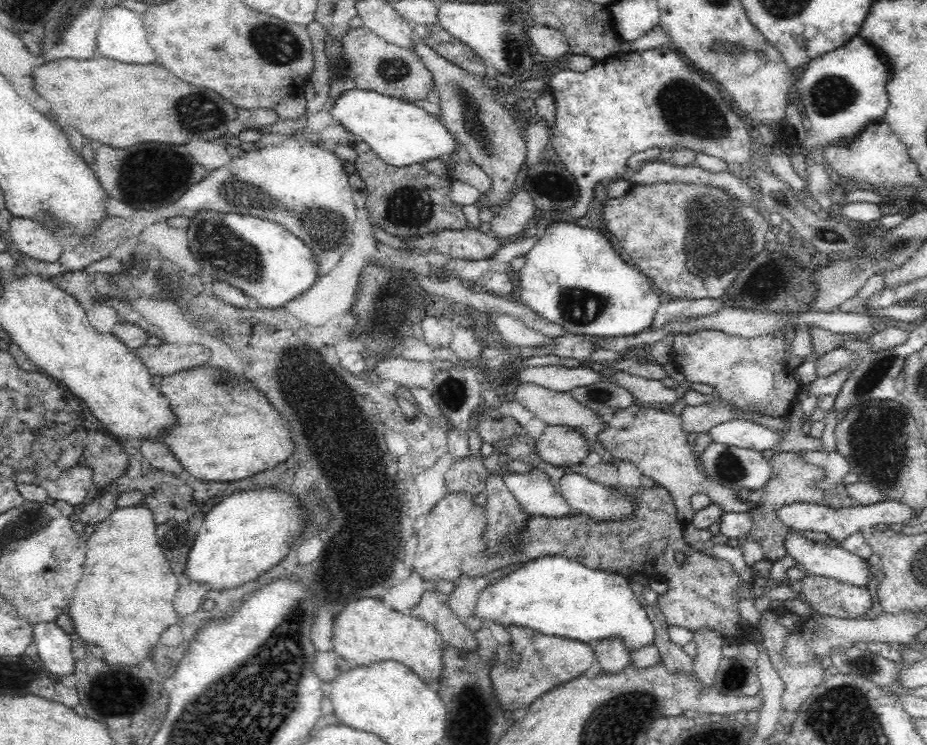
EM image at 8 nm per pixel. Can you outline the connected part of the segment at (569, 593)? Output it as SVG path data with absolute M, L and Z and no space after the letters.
M559 555L544 556L527 561L524 565L517 568L517 570L499 577L494 583L487 585L484 590L482 590L479 594L477 605L478 606L475 608L476 617L482 620L482 622L492 621L492 623L504 624L505 626L530 628L531 630L541 632L546 636L560 636L561 638L580 640L582 643L593 645L595 645L598 640L605 640L606 638L617 636L617 638L623 639L623 644L627 646L627 650L632 652L638 650L638 648L642 648L642 646L646 646L646 644L649 644L654 640L654 628L652 627L652 623L648 619L645 608L638 602L637 596L632 589L632 585L630 585L629 578L626 578L619 573L608 573L593 568L586 568L585 565L576 563Z

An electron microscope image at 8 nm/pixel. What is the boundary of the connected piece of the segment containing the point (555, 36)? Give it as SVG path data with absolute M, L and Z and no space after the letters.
M532 24L528 36L538 58L560 58L570 54L568 39L555 28Z

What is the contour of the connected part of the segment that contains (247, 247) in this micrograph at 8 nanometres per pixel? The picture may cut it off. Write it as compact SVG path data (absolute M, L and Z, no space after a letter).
M202 211L188 220L186 236L196 266L216 280L223 280L239 288L246 296L256 299L264 308L284 306L288 300L305 292L316 283L316 263L304 241L288 232L281 224L238 213Z

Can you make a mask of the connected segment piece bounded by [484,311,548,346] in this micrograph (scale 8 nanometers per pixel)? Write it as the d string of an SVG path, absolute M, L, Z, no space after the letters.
M487 312L493 320L505 345L514 346L540 346L548 342L548 337L532 328L526 327L521 319L509 314Z

